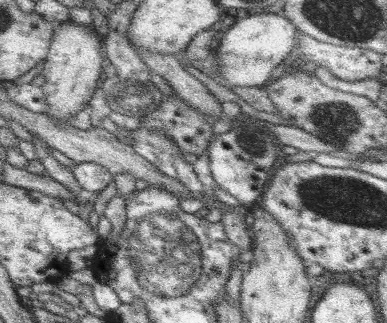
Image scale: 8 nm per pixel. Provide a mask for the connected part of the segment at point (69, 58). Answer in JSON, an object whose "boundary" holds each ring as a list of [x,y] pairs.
{"boundary":[[[63,22],[55,28],[41,74],[45,77],[42,92],[46,99],[46,114],[54,121],[66,123],[77,111],[86,111],[85,105],[103,79],[102,44],[92,27],[79,27],[77,23]]]}

